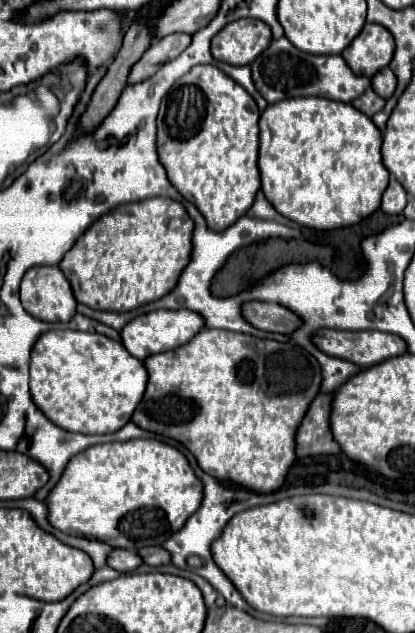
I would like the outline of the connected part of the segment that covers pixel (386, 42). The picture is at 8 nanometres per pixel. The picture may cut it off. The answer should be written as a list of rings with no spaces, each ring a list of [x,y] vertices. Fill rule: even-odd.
[[[366,23],[360,35],[342,51],[346,65],[362,77],[372,77],[376,71],[386,67],[392,61],[394,53],[394,37],[388,29]]]

